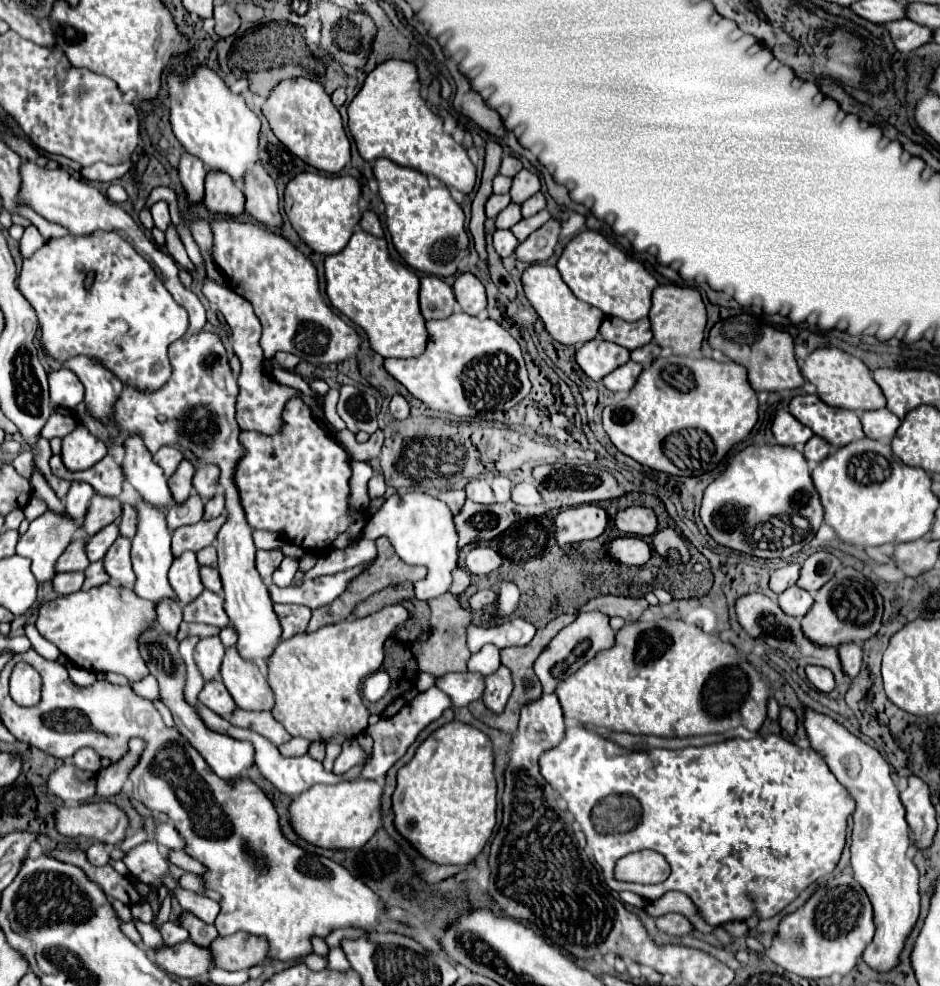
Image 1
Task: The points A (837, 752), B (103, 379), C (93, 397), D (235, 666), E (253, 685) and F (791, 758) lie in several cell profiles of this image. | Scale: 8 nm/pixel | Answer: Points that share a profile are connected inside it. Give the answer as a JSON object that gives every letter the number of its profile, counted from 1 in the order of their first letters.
{"A":1,"B":2,"C":2,"D":3,"E":3,"F":4}

